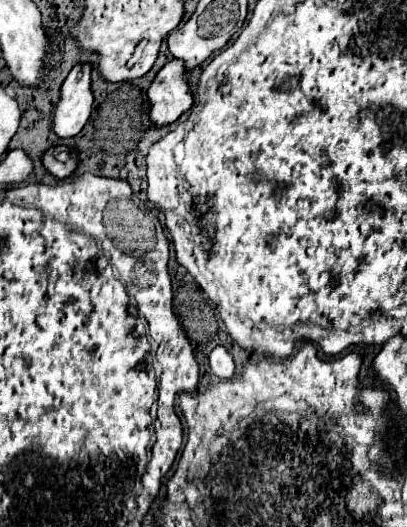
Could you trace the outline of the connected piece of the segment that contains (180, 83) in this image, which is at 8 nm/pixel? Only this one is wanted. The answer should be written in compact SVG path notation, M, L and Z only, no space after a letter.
M178 58L170 60L154 78L148 88L150 98L150 118L156 126L170 124L178 120L186 110L192 108L192 84L190 70Z

